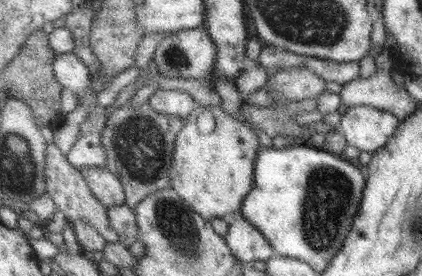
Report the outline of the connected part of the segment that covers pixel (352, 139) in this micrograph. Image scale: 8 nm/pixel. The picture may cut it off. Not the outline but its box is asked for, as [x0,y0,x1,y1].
[338,105,401,153]

